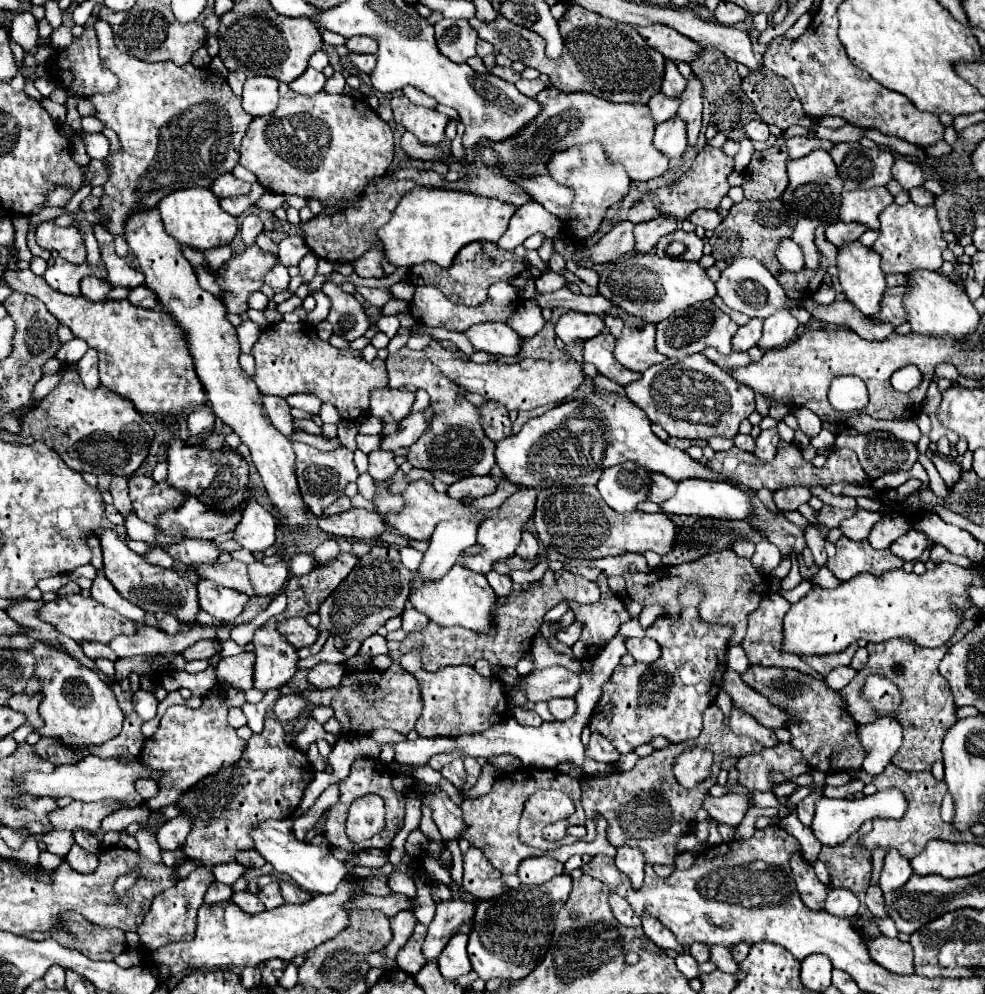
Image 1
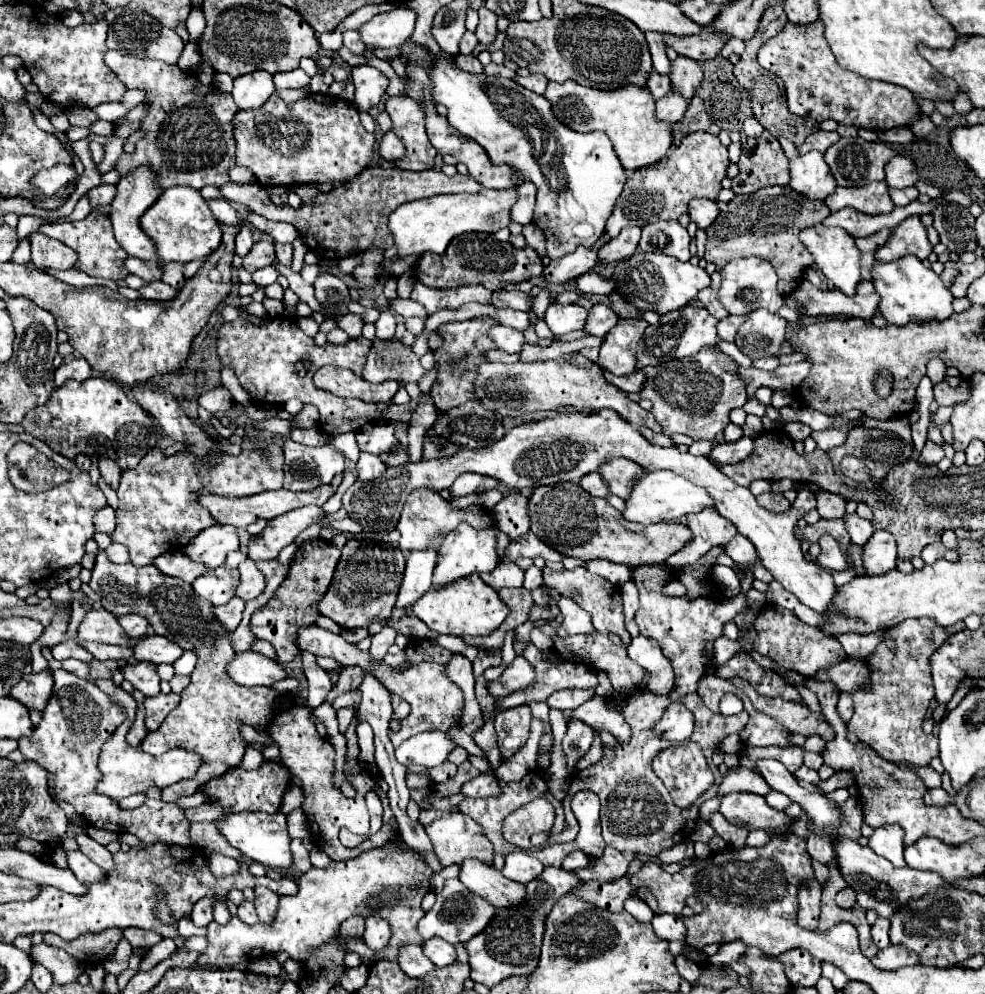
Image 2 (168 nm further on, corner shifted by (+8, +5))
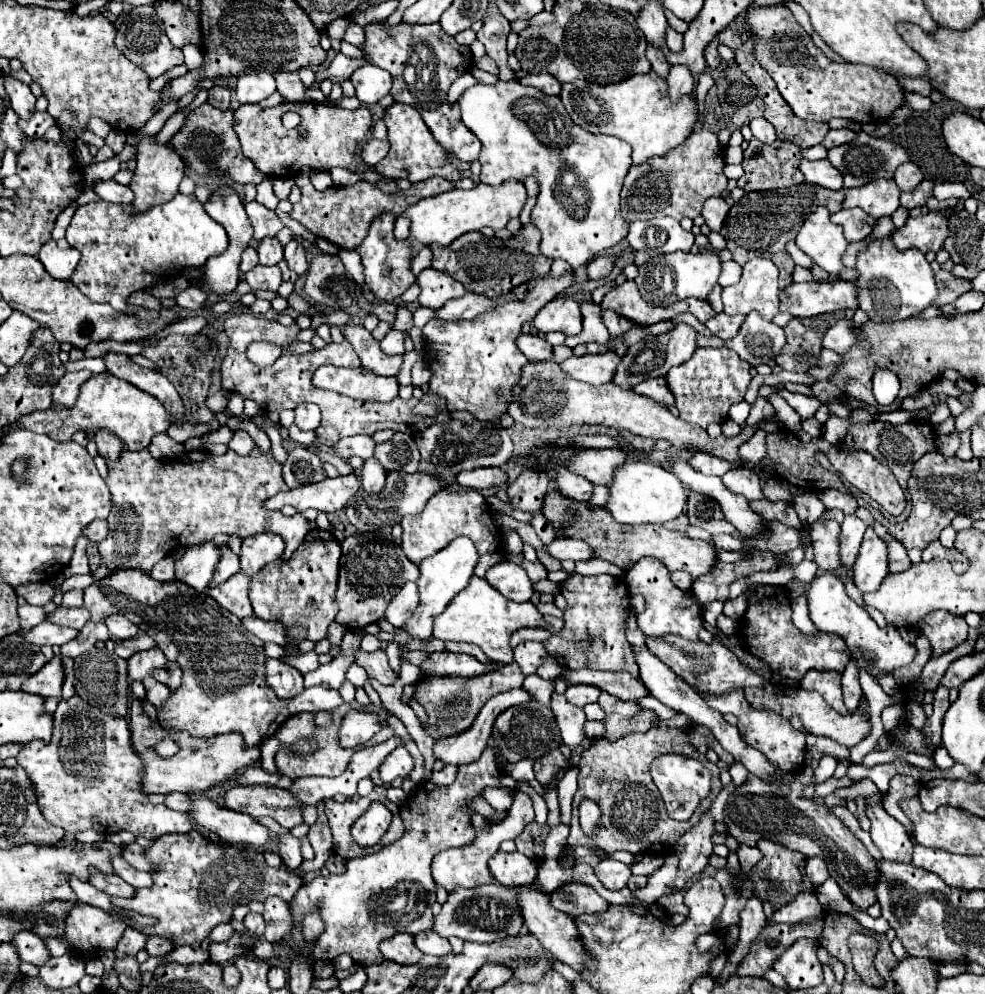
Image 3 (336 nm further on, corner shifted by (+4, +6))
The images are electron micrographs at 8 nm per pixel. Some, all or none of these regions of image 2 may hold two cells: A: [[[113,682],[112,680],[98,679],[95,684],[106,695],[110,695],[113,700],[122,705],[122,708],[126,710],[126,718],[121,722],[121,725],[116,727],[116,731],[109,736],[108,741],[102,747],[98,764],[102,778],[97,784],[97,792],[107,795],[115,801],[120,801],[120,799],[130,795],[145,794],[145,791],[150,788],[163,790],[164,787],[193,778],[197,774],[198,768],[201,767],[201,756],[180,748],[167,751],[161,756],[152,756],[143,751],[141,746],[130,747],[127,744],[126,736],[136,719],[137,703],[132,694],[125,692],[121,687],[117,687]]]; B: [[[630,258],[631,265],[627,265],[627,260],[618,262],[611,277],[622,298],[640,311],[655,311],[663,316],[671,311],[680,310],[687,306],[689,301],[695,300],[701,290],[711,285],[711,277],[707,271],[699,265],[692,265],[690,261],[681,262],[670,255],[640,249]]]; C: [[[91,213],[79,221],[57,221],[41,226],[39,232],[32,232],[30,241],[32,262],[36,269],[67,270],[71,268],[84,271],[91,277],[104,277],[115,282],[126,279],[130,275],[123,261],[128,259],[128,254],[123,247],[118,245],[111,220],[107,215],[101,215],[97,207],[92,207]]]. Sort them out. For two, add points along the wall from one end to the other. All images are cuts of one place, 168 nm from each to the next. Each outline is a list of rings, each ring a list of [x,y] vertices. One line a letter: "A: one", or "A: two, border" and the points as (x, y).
A: one
B: one
C: two, border (39, 232), (57, 238), (72, 248), (77, 256), (74, 266)

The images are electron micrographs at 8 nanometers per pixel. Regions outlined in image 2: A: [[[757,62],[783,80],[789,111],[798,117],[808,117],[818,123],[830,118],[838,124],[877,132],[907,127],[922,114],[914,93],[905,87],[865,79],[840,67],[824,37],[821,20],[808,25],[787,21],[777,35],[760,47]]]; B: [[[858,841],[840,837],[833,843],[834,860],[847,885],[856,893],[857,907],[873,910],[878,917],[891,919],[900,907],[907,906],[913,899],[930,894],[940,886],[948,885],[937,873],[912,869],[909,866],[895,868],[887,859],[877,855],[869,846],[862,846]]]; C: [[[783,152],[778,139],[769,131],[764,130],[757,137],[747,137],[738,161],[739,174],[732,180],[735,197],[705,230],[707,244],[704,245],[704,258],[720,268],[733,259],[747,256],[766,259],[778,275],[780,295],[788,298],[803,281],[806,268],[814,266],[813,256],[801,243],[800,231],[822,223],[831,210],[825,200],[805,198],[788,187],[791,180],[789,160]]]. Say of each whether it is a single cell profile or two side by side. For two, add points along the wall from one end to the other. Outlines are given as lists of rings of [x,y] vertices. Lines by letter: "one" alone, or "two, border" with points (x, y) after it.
A: one
B: one
C: two, border (787, 186), (762, 186), (749, 194), (735, 194)

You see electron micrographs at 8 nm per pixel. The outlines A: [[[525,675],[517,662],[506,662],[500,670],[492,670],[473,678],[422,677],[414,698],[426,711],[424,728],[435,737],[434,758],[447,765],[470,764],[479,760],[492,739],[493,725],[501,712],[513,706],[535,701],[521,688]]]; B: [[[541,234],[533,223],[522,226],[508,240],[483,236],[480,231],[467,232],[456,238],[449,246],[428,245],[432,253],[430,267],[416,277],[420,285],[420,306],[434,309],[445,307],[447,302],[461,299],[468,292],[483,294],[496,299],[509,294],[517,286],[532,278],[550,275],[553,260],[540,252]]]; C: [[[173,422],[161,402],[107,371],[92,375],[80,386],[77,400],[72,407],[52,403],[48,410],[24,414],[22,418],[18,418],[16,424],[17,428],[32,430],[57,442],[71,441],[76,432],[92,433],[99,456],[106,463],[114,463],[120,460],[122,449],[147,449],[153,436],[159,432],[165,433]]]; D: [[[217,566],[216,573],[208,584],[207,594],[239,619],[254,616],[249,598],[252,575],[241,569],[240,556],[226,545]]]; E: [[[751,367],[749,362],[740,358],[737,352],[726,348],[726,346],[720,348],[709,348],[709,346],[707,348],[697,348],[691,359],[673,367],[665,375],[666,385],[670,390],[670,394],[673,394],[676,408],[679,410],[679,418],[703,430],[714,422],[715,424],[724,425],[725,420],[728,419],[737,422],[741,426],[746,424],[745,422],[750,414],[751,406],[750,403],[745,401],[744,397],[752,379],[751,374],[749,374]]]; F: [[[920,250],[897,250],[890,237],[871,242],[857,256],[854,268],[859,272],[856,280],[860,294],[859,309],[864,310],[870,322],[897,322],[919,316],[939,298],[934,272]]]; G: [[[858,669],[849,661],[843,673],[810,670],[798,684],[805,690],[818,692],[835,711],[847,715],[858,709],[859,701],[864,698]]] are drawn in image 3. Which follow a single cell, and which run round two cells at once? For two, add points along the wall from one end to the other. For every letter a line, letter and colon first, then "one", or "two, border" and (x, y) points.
A: two, border (520, 687), (495, 693), (466, 728), (436, 739)
B: two, border (429, 267), (447, 273), (468, 291)
C: two, border (92, 433), (95, 430), (105, 428), (120, 441), (124, 448)
D: two, border (242, 569), (225, 580), (208, 589)
E: two, border (743, 398), (728, 410), (728, 418)
F: one
G: two, border (842, 673), (840, 677), (841, 696), (844, 706), (849, 710)

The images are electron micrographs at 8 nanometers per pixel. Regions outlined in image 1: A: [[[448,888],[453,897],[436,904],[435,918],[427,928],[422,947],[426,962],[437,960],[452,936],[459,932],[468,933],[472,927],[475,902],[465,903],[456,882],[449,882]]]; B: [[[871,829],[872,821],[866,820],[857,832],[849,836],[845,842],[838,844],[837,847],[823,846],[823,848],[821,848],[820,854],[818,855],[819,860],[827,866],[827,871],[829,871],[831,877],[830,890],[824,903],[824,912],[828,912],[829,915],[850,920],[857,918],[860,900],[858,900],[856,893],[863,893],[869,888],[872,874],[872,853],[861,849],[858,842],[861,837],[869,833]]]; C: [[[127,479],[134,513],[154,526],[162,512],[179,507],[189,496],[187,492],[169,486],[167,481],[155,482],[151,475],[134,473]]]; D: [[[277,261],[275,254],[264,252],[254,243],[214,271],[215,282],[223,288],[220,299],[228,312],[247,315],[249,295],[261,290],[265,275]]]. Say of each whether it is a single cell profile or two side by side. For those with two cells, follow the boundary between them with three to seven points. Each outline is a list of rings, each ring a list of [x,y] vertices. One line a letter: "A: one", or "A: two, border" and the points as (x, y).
A: one
B: two, border (830, 889), (832, 887), (845, 887), (855, 893)
C: one
D: one

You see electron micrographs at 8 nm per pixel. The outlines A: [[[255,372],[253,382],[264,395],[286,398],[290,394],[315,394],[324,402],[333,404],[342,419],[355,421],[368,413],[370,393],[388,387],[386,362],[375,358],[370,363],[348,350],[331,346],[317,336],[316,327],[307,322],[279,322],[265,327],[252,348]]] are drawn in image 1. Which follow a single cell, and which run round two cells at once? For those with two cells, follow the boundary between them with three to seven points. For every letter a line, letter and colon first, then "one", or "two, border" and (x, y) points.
A: one

